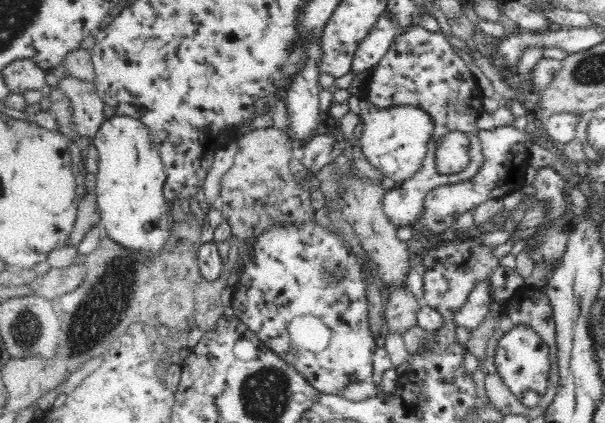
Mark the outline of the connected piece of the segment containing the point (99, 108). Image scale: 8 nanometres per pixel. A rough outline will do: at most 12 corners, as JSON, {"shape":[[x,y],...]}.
{"shape":[[67,75],[59,89],[73,107],[72,128],[82,144],[105,123],[94,82]]}

